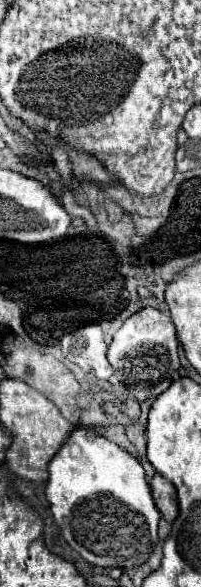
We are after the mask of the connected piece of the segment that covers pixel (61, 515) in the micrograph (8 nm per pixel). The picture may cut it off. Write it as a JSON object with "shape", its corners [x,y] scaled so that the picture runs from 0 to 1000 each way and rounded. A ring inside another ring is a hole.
{"shape":[[[378,729],[338,743],[299,770],[259,780],[239,804],[249,814],[229,825],[229,848],[249,855],[269,886],[299,896],[318,920],[418,954],[498,968],[577,964],[647,971],[716,961],[756,947],[756,937],[786,927],[796,872],[756,852],[746,828],[716,814],[716,797],[657,773],[637,773],[617,763],[468,733]]]}

